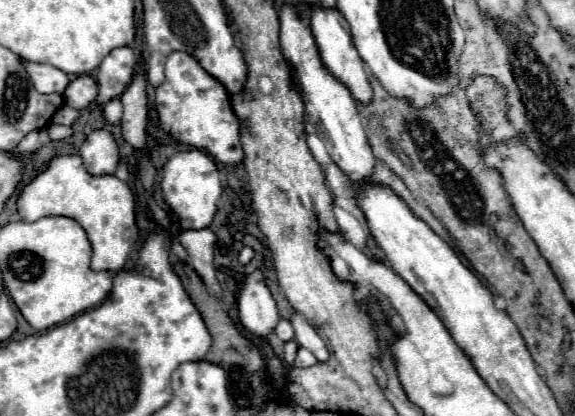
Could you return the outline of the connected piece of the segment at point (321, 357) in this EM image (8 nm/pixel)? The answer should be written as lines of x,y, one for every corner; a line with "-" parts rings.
297,311
289,317
289,321
291,321
293,329
295,329
295,341
299,343
299,347
309,349
317,357
317,361
327,361
329,351
327,351
323,339
317,335
315,327

